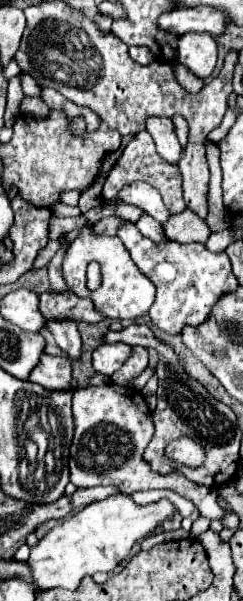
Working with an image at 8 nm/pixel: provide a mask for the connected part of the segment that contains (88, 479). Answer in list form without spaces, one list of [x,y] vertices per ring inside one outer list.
[[[103,385],[103,387],[85,387],[75,389],[73,393],[73,423],[75,433],[69,447],[69,473],[71,483],[81,487],[111,485],[123,493],[135,493],[143,489],[171,489],[187,499],[191,499],[199,513],[207,519],[223,519],[225,511],[217,505],[217,493],[209,487],[193,487],[181,473],[159,475],[141,459],[145,447],[153,437],[151,411],[145,405],[145,399],[139,391],[121,387],[121,385]]]

